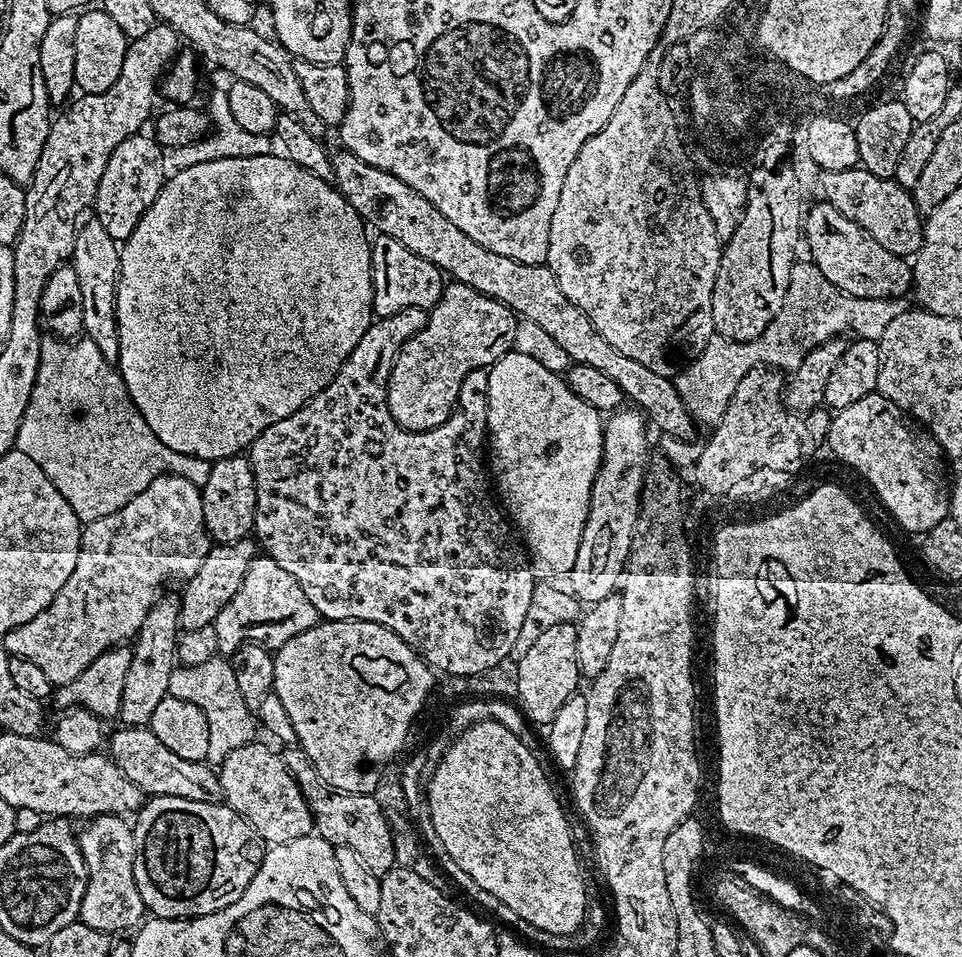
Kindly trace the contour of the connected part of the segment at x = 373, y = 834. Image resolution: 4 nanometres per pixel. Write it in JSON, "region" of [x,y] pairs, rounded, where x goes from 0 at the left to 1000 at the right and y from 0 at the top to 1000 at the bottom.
{"region":[[[311,780],[296,781],[293,789],[295,799],[310,817],[324,847],[327,857],[327,873],[335,875],[336,878],[341,878],[346,884],[363,886],[376,892],[376,901],[380,901],[380,905],[390,915],[399,915],[406,907],[413,906],[407,868],[403,862],[400,845],[398,843],[395,845],[390,831],[377,828],[343,827],[342,820],[337,818],[331,805],[322,796],[322,792]]]}

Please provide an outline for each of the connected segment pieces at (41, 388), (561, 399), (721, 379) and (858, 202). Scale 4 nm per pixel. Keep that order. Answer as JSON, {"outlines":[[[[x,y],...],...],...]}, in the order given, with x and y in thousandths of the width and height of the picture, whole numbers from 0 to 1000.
{"outlines":[[[[53,349],[42,357],[35,408],[19,445],[16,468],[44,487],[84,545],[127,533],[160,499],[188,497],[211,508],[220,490],[220,482],[185,474],[163,458],[139,424],[124,388],[106,374],[98,357]]],[[[534,366],[526,369],[520,377],[507,386],[507,394],[509,395],[509,420],[507,421],[507,455],[505,460],[509,465],[509,497],[514,503],[519,526],[522,528],[527,542],[534,549],[535,555],[548,576],[554,602],[557,603],[558,607],[582,608],[585,602],[586,605],[594,603],[597,596],[597,587],[601,583],[601,571],[605,566],[605,554],[609,550],[609,541],[613,533],[617,499],[624,490],[624,480],[628,476],[626,432],[617,428],[617,424],[605,420],[605,416],[601,416],[601,412],[597,412],[597,408],[593,408],[589,396],[583,390],[568,387],[568,382],[555,378],[555,374],[550,374],[547,370],[538,370]]],[[[828,274],[821,282],[821,299],[817,303],[817,311],[813,316],[813,324],[809,324],[805,336],[800,336],[800,341],[796,341],[794,348],[780,357],[771,357],[770,359],[765,355],[756,355],[754,351],[741,349],[738,357],[734,357],[734,362],[730,366],[729,372],[732,373],[732,376],[726,373],[725,376],[727,376],[728,380],[719,377],[715,381],[719,389],[712,383],[711,387],[715,393],[709,392],[708,388],[702,390],[701,400],[703,410],[707,413],[711,423],[714,424],[720,439],[729,444],[743,445],[753,436],[755,424],[759,424],[759,416],[763,412],[763,408],[767,408],[767,399],[771,399],[771,395],[775,395],[775,391],[780,391],[780,387],[795,383],[810,387],[815,391],[822,391],[834,380],[836,372],[844,364],[848,364],[861,354],[880,352],[883,350],[881,347],[887,347],[885,350],[895,355],[914,357],[921,345],[921,341],[925,341],[925,336],[929,336],[929,332],[933,332],[933,328],[942,325],[942,318],[940,317],[939,312],[901,313],[900,311],[881,309],[878,305],[872,305],[854,286],[854,282],[850,282],[848,276]]],[[[896,173],[858,180],[852,186],[852,201],[857,204],[853,206],[859,212],[884,228],[884,232],[892,232],[892,236],[896,236],[909,253],[925,261],[925,265],[948,270],[956,262],[960,256],[960,230],[945,197],[932,192],[930,187],[913,186]]]]}

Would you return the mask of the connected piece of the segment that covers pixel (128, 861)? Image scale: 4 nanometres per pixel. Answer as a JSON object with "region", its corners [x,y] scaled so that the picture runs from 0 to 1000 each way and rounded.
{"region":[[[97,853],[91,861],[81,869],[85,897],[89,901],[91,921],[89,934],[85,934],[85,947],[81,958],[82,964],[98,968],[98,972],[106,972],[113,976],[133,974],[146,969],[152,960],[152,950],[148,943],[148,934],[143,934],[143,922],[139,922],[139,871],[137,861],[128,853]]]}

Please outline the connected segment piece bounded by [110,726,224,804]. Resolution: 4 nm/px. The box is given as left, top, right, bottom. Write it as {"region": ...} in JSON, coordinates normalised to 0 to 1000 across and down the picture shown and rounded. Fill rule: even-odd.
{"region":[[[125,759],[122,762],[122,765],[117,769],[115,766],[114,769],[114,777],[116,773],[116,783],[114,783],[116,795],[123,800],[123,805],[127,805],[127,809],[131,809],[131,813],[135,813],[135,817],[139,817],[139,821],[143,821],[155,833],[176,832],[177,834],[198,834],[198,838],[233,839],[229,808],[221,799],[211,794],[185,792],[185,788],[181,788],[181,784],[177,784],[170,776],[164,775],[164,771],[158,766],[157,760]]]}

